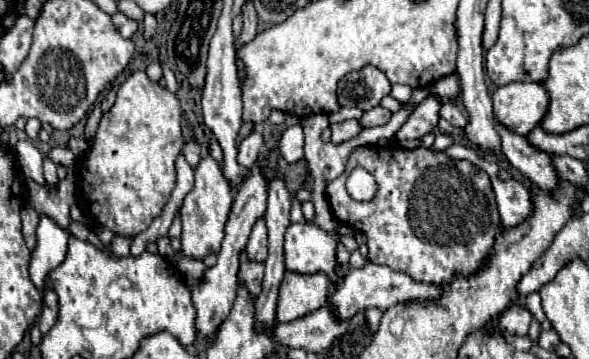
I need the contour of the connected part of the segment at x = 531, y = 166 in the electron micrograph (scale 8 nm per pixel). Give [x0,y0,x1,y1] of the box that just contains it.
[496,123,560,191]

